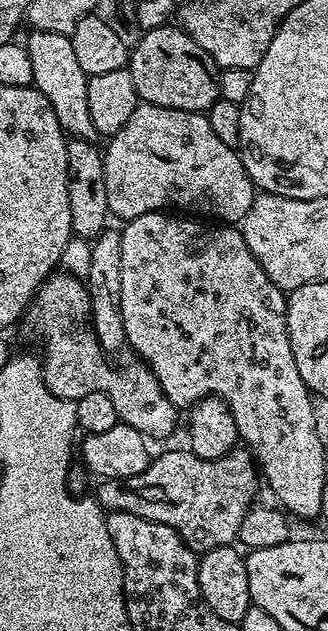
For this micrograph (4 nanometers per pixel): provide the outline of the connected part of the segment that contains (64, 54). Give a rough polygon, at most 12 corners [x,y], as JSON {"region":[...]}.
{"region":[[33,30],[33,85],[66,135],[96,139],[72,37]]}

